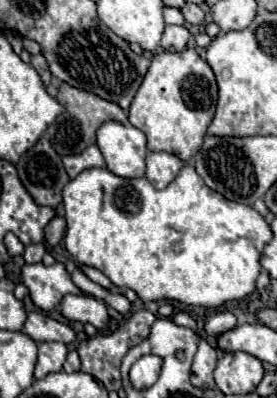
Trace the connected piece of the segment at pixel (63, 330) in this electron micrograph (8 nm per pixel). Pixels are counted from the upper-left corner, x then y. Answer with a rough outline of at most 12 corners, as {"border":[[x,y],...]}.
{"border":[[31,311],[21,329],[33,341],[73,343],[75,331]]}

